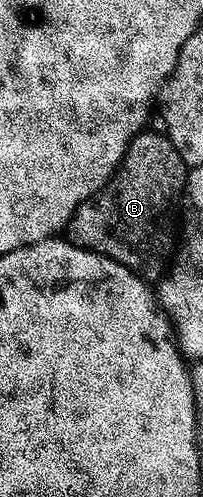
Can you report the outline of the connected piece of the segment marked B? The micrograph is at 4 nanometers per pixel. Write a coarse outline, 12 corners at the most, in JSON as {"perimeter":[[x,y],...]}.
{"perimeter":[[146,130],[69,243],[160,281],[187,166]]}

